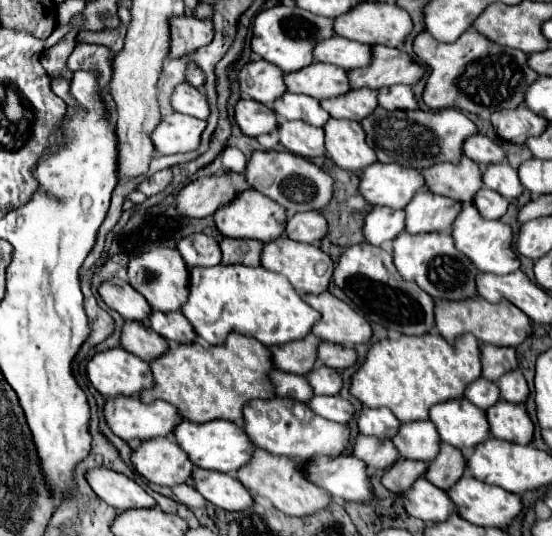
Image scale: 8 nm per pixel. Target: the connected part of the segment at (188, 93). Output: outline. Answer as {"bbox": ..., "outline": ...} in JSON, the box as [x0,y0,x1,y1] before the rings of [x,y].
{"bbox":[172,83,210,119],"outline":[[[182,83],[176,87],[174,95],[172,95],[172,107],[178,113],[186,113],[198,119],[208,119],[210,115],[210,105],[208,105],[208,97],[198,91],[196,87],[192,87],[190,83]]]}

